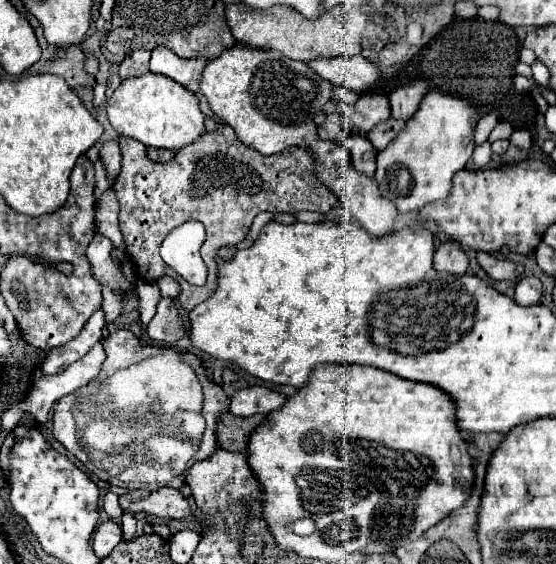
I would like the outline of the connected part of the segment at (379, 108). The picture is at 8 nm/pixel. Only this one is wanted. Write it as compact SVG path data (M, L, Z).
M382 93L362 95L354 103L354 111L350 115L350 123L356 131L368 133L376 123L386 121L390 117L390 103L388 97Z

